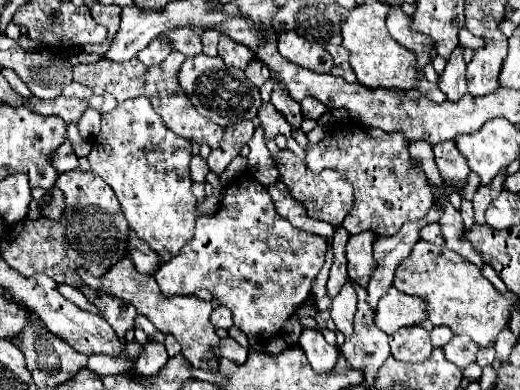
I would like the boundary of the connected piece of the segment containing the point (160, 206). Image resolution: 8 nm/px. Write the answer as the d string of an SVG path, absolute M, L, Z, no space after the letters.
M136 97L102 115L102 129L88 155L92 171L114 189L128 227L160 257L160 263L176 257L192 241L196 197L192 195L188 169L190 147L188 139L172 133L162 123L146 97Z

